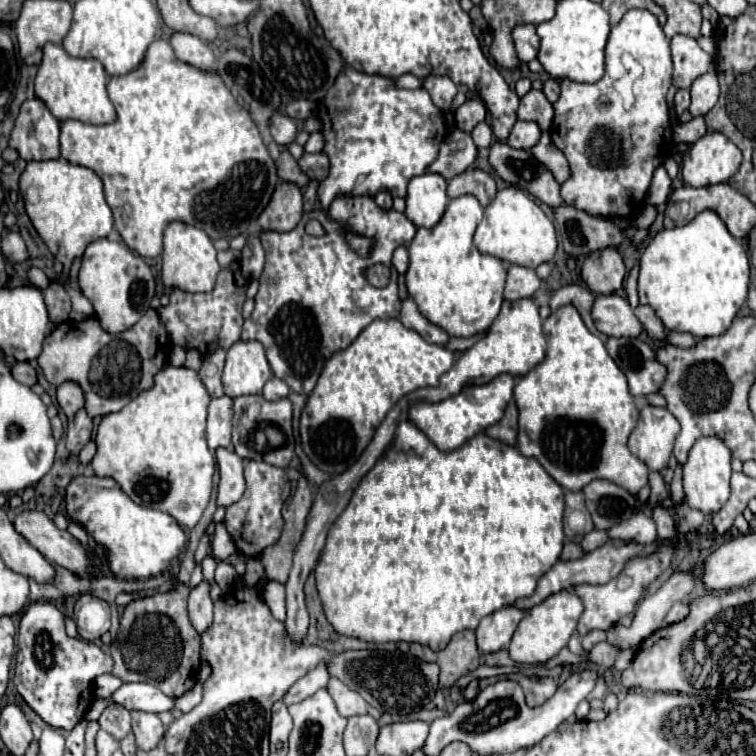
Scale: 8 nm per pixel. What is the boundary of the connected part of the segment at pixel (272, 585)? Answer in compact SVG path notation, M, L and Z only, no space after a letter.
M269 580L265 584L265 588L261 590L261 596L263 600L267 602L271 614L277 618L277 620L285 620L285 586L279 584L279 582L273 582Z

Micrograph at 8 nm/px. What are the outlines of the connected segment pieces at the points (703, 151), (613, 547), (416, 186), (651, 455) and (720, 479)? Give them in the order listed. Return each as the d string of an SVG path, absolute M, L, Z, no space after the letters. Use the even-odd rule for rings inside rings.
M721 132L705 134L683 156L681 174L685 184L701 188L727 182L741 164L741 150Z
M609 540L609 542L603 544L601 548L597 548L595 552L585 554L585 556L579 558L579 560L573 560L573 562L563 562L563 560L559 560L559 562L539 580L535 594L529 596L529 598L515 600L513 606L515 606L515 608L521 608L521 610L529 610L529 608L541 604L547 596L551 596L551 594L555 594L555 592L561 592L563 588L569 590L569 588L573 588L573 586L577 586L577 584L605 584L605 582L613 580L613 578L623 570L627 558L633 558L635 554L649 554L649 552L653 552L653 548L655 548L655 544L647 544L647 546L645 546L645 544L639 544L639 542L635 542L635 540L627 540L627 542L623 542L623 540Z
M433 172L415 176L409 182L405 200L407 200L405 216L417 228L433 228L441 220L449 202L445 194L445 178Z
M645 404L629 436L629 450L651 470L661 470L669 462L677 432L679 422L667 408Z
M717 436L699 438L689 452L689 458L683 466L683 488L685 502L705 514L713 514L723 508L729 498L729 478L731 478L731 452L725 442Z

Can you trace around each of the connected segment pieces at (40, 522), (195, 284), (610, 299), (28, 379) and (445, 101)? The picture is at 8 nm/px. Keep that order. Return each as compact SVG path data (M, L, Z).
M25 510L13 518L13 526L33 548L37 548L51 564L91 578L85 568L89 562L87 550L67 532L59 530L45 512Z
M171 222L165 228L163 242L165 242L165 250L161 254L163 284L171 288L181 288L187 292L211 292L215 286L215 278L221 270L217 262L217 250L213 248L211 238L197 226L191 226L185 222Z
M599 294L595 296L593 308L591 308L593 322L599 332L607 336L639 336L641 322L635 318L629 302L621 298L619 294Z
M17 362L11 368L11 372L13 372L13 378L17 382L25 384L25 386L33 386L37 382L37 372L35 372L35 368L29 362Z
M429 76L429 78L425 78L423 88L431 94L433 102L441 110L447 110L451 106L451 100L458 92L457 86L447 76Z

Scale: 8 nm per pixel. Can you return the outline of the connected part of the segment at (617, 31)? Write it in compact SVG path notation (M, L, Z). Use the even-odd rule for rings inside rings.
M629 10L623 16L623 20L611 28L605 46L603 78L595 84L577 84L573 80L561 80L561 96L553 104L555 118L551 126L551 140L567 156L571 164L571 178L561 184L561 196L565 204L601 218L621 216L633 220L641 214L651 176L655 168L663 164L665 150L663 146L647 142L645 138L639 140L637 132L641 130L641 134L659 136L663 142L669 140L671 136L669 108L665 100L669 86L671 86L671 50L657 18L649 10Z

